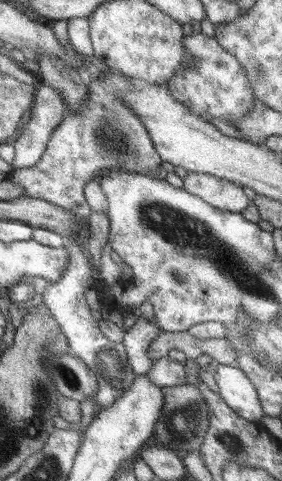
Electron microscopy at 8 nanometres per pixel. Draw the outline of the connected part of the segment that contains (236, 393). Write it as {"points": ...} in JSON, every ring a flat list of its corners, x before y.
{"points":[[220,364,214,377,219,386,220,397,245,420,259,423,266,415,256,385,242,369]]}

